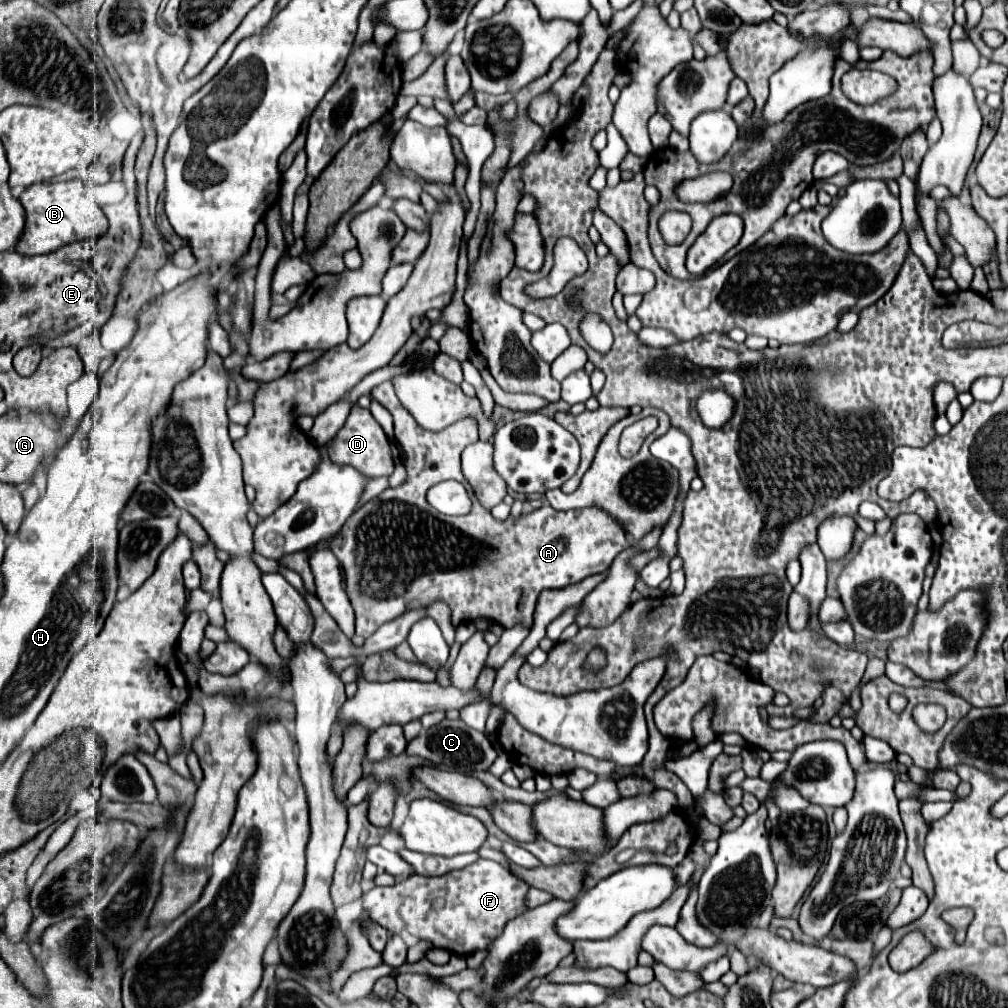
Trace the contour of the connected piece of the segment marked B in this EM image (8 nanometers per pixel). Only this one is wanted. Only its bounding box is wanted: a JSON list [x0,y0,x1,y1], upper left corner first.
[15,181,107,255]

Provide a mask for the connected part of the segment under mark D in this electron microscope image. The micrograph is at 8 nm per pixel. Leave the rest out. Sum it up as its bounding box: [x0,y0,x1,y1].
[325,403,393,479]

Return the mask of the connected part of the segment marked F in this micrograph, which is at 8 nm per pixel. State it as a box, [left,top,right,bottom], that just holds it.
[363,859,527,957]

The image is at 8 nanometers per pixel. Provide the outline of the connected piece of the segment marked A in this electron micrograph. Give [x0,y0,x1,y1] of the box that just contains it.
[333,381,629,637]

